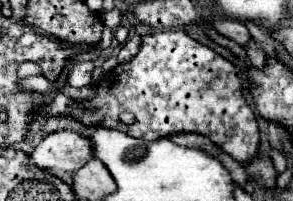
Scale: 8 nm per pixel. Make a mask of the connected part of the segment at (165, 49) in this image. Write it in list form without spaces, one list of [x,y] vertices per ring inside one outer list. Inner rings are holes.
[[[165,30],[143,36],[137,56],[107,72],[95,86],[93,98],[69,100],[61,92],[45,96],[31,116],[35,120],[71,116],[85,126],[115,128],[145,140],[157,140],[177,132],[195,132],[211,138],[213,144],[237,162],[249,164],[259,152],[259,130],[255,114],[241,90],[241,72],[229,60],[199,44],[183,30]],[[123,112],[131,112],[135,122],[123,124],[119,120]]]

